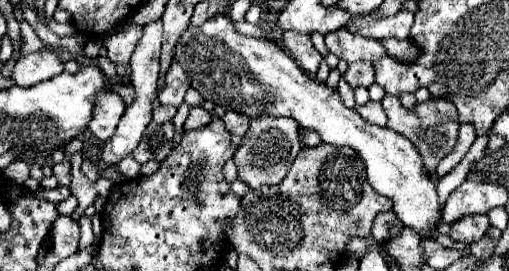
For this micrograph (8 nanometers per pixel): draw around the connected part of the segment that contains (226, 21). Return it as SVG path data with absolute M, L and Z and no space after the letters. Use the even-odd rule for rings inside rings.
M213 16L201 26L189 26L183 32L175 46L175 62L183 66L191 80L191 88L215 106L223 106L251 118L261 112L271 116L291 116L299 122L299 126L315 130L323 142L351 146L363 160L367 180L373 190L393 200L395 216L425 240L431 240L433 232L437 232L443 216L437 184L425 172L417 148L391 128L373 126L355 110L345 108L337 90L319 84L301 72L295 60L273 42L239 34L229 16ZM199 48L207 48L207 52L199 56Z

